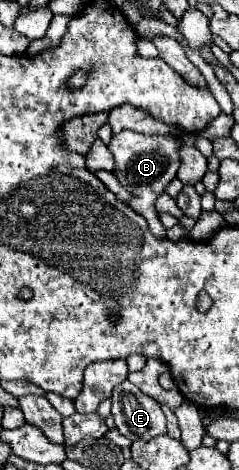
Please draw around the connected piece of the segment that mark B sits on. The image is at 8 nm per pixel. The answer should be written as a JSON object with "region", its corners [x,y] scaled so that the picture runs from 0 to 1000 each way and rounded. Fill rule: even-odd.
{"region":[[[506,279],[498,287],[473,287],[456,304],[456,321],[481,338],[481,364],[473,372],[498,381],[498,389],[548,411],[548,445],[582,449],[649,504],[690,504],[690,483],[674,479],[665,462],[649,453],[649,428],[690,406],[699,389],[732,377],[749,355],[749,309],[757,300],[682,291],[682,287],[590,287],[573,279]]]}

